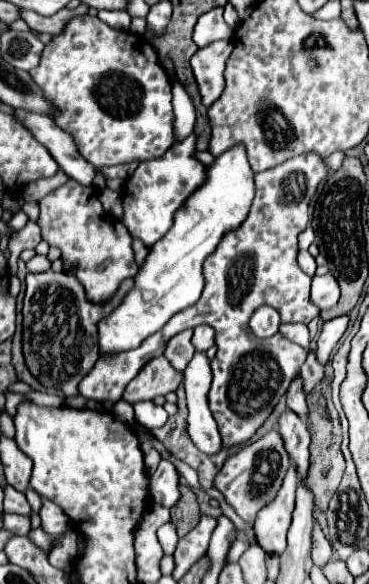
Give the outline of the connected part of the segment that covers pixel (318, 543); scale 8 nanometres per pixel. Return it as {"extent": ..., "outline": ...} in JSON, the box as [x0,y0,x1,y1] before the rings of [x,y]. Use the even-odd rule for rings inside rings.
{"extent":[312,523,332,567],"outline":[[[316,523],[314,531],[312,531],[312,561],[314,561],[314,565],[324,567],[330,561],[330,555],[332,555],[332,547],[330,547],[328,539],[324,537],[320,525]]]}

